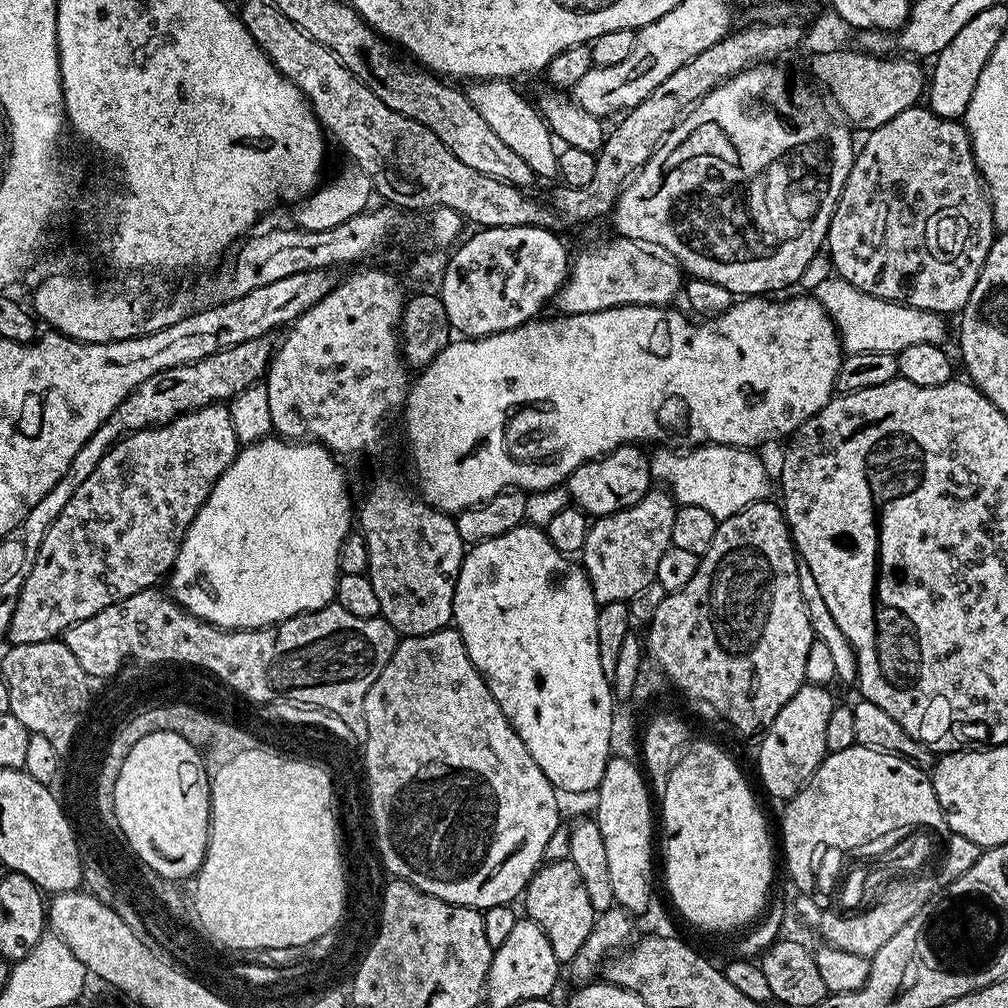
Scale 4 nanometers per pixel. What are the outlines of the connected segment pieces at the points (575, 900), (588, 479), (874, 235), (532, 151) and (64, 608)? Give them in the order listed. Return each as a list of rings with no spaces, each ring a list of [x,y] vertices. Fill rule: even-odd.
[[[554,860],[536,869],[530,878],[527,888],[522,893],[524,900],[523,915],[542,926],[542,934],[550,938],[554,949],[554,958],[567,962],[582,950],[582,942],[590,938],[597,913],[590,906],[590,897],[586,895],[586,886],[582,886],[582,874],[572,860]]]
[[[623,444],[597,460],[586,462],[574,470],[566,481],[571,503],[588,513],[589,517],[609,516],[618,510],[634,506],[653,487],[648,465],[649,453],[634,444]]]
[[[917,106],[902,110],[902,114],[890,118],[890,122],[882,126],[871,129],[865,136],[868,137],[865,138],[864,145],[862,143],[859,145],[856,161],[853,162],[850,174],[846,178],[846,186],[842,186],[842,194],[838,198],[828,227],[826,252],[828,248],[828,256],[836,267],[835,275],[839,279],[850,282],[850,286],[874,298],[909,304],[911,308],[921,308],[927,312],[959,313],[960,309],[966,306],[970,298],[970,290],[974,290],[974,282],[978,282],[978,274],[984,269],[992,241],[998,235],[998,229],[992,217],[992,201],[986,191],[984,179],[980,177],[976,159],[972,153],[972,140],[968,137],[968,129],[960,120],[938,118],[938,114],[934,114],[926,106]]]
[[[477,80],[467,85],[466,95],[468,101],[474,106],[474,110],[478,110],[478,114],[482,114],[482,119],[485,120],[486,126],[490,126],[490,130],[494,130],[494,134],[498,134],[498,138],[502,138],[502,142],[506,142],[506,146],[510,146],[510,150],[514,150],[514,154],[518,154],[518,158],[522,158],[522,162],[526,162],[526,166],[530,166],[530,170],[534,170],[537,177],[555,177],[560,171],[560,162],[552,130],[541,116],[539,107],[533,101],[531,104],[515,88],[516,86],[511,80]]]
[[[223,403],[207,404],[204,408],[198,408],[195,412],[185,412],[183,416],[176,417],[168,424],[143,428],[141,432],[129,432],[127,436],[116,441],[104,456],[94,466],[94,474],[78,486],[74,498],[66,502],[62,514],[54,518],[50,530],[46,530],[46,538],[42,538],[42,546],[34,558],[34,566],[30,574],[26,574],[24,584],[20,587],[20,593],[15,596],[16,605],[10,618],[7,639],[12,644],[29,644],[30,642],[46,642],[63,637],[67,628],[82,622],[86,618],[94,618],[98,610],[106,610],[106,606],[114,606],[114,602],[122,602],[130,598],[130,594],[138,594],[142,590],[159,585],[160,579],[167,577],[172,571],[172,565],[176,563],[176,555],[180,549],[180,543],[184,537],[184,531],[188,529],[188,523],[198,514],[198,510],[206,502],[210,490],[218,482],[218,478],[232,465],[232,459],[238,451],[238,441],[234,432],[234,424],[231,422],[229,409]]]

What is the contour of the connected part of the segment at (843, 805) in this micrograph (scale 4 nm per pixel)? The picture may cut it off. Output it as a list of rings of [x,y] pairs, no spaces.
[[[856,743],[850,746],[850,750],[838,750],[837,752],[828,752],[823,762],[818,766],[818,770],[814,770],[814,774],[808,779],[804,789],[797,796],[793,796],[791,800],[783,805],[784,817],[780,820],[780,836],[784,839],[784,860],[788,863],[788,872],[792,875],[792,880],[796,883],[796,892],[800,894],[808,894],[812,888],[812,862],[816,850],[824,850],[827,844],[864,844],[864,840],[872,840],[872,836],[880,836],[880,832],[892,832],[895,828],[900,828],[900,824],[936,824],[936,828],[948,828],[948,823],[944,817],[942,806],[938,802],[938,794],[934,794],[934,786],[929,773],[924,772],[918,766],[914,766],[910,762],[906,762],[906,758],[898,758],[889,752],[883,752],[877,748],[867,748]]]

